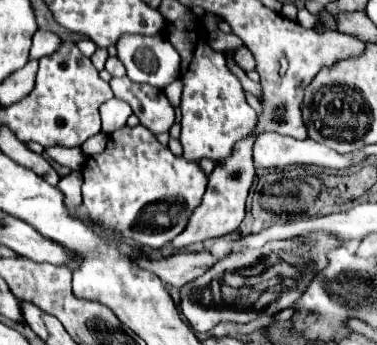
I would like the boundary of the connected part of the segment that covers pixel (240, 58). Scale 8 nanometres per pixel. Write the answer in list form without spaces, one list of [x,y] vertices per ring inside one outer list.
[[[243,47],[243,49],[237,49],[235,51],[235,61],[237,61],[237,65],[241,67],[241,69],[245,69],[245,71],[253,71],[255,69],[255,57],[253,57],[253,53],[249,53],[249,49],[247,47]]]

